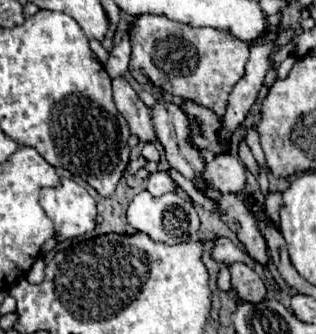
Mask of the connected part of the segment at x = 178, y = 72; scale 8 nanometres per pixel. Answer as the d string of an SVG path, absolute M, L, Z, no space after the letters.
M137 16L131 30L131 72L137 82L153 82L159 90L177 98L193 100L223 116L233 86L245 76L249 48L241 40L215 32L213 28L193 28L165 16Z

